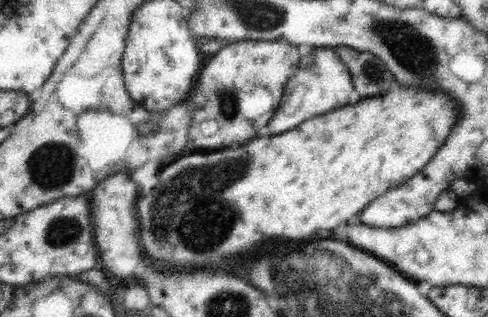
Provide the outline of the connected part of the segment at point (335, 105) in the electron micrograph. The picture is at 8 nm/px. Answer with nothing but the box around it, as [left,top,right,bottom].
[267,47,354,135]

